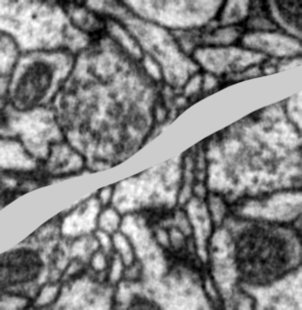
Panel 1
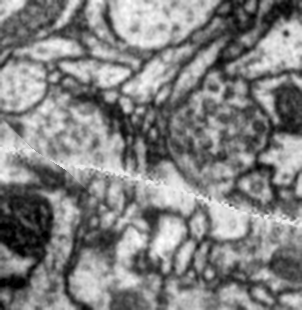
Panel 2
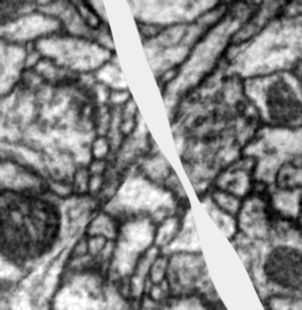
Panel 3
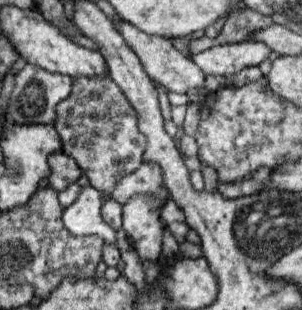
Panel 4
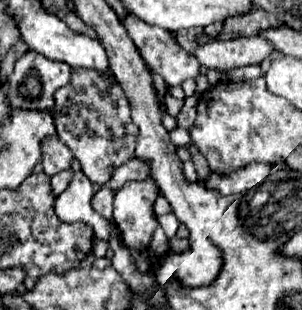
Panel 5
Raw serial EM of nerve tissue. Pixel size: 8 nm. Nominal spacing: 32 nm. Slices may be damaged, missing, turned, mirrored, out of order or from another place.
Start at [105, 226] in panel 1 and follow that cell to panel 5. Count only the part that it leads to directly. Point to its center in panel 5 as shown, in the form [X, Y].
[103, 202]

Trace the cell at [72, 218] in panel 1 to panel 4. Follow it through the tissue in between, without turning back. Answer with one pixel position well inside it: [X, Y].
[84, 218]

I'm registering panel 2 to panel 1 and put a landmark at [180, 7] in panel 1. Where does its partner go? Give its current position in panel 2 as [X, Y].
[150, 29]

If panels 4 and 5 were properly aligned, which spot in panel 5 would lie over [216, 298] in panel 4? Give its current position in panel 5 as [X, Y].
[217, 277]

